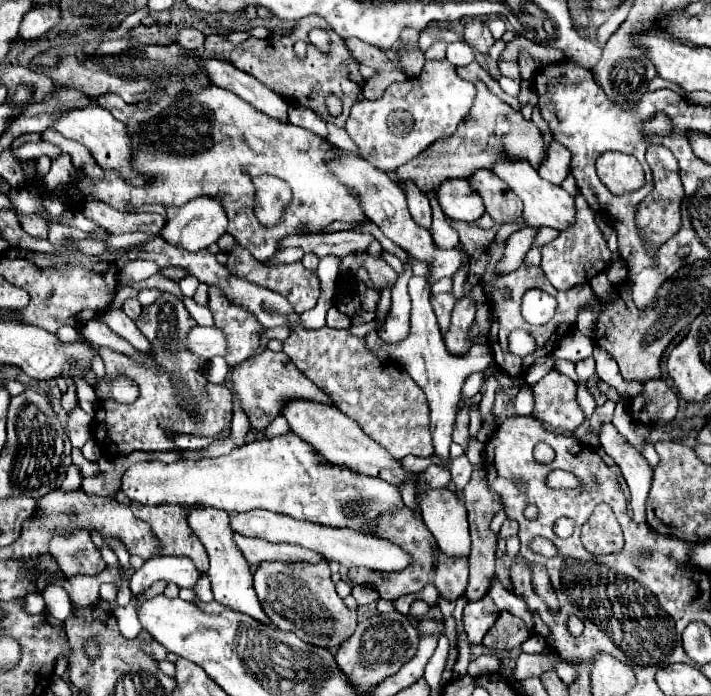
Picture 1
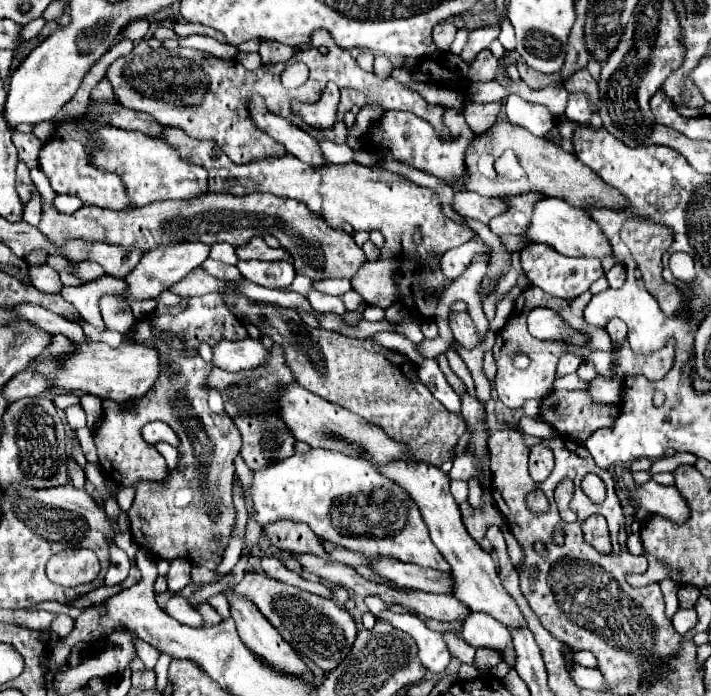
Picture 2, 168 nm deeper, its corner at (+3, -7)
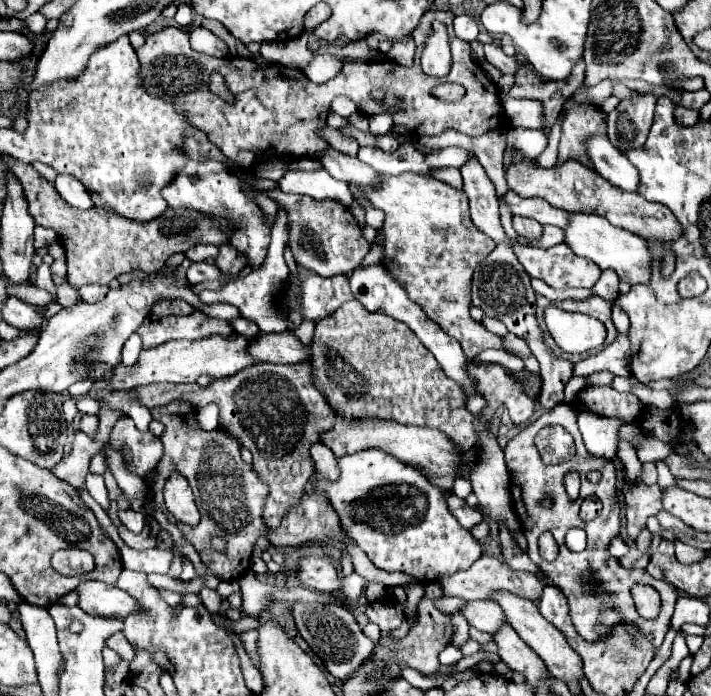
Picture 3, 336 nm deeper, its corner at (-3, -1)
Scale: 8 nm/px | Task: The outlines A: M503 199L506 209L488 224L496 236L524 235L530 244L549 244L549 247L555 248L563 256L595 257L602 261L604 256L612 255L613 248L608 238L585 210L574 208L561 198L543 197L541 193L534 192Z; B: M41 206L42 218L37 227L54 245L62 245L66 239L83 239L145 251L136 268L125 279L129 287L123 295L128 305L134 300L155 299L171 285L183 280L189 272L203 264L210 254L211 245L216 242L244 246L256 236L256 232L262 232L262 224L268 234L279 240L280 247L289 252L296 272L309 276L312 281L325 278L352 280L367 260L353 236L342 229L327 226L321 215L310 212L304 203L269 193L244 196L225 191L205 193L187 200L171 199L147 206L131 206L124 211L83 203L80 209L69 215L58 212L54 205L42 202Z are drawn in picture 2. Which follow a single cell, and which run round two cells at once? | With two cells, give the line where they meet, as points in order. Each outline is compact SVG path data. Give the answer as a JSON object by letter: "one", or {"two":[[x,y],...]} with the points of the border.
{"A":{"two":[[542,196],[533,205],[529,224],[523,234]]},"B":{"two":[[210,245],[202,241],[185,240],[183,242],[159,244],[145,251]]}}

